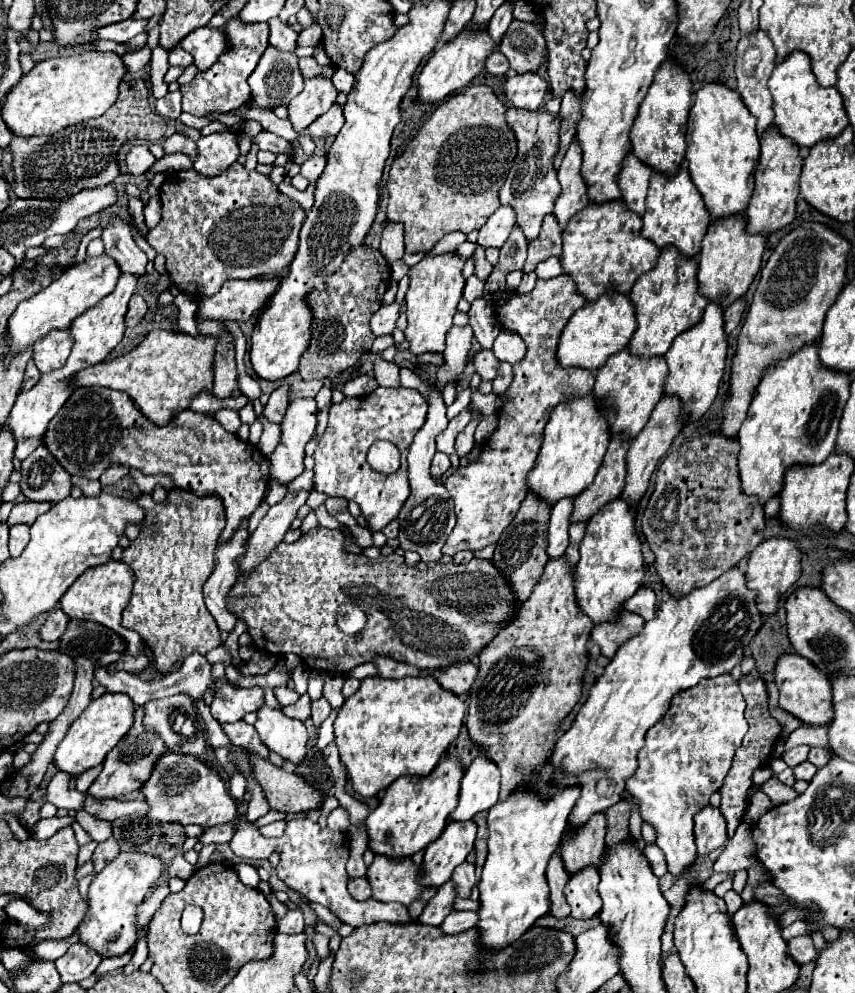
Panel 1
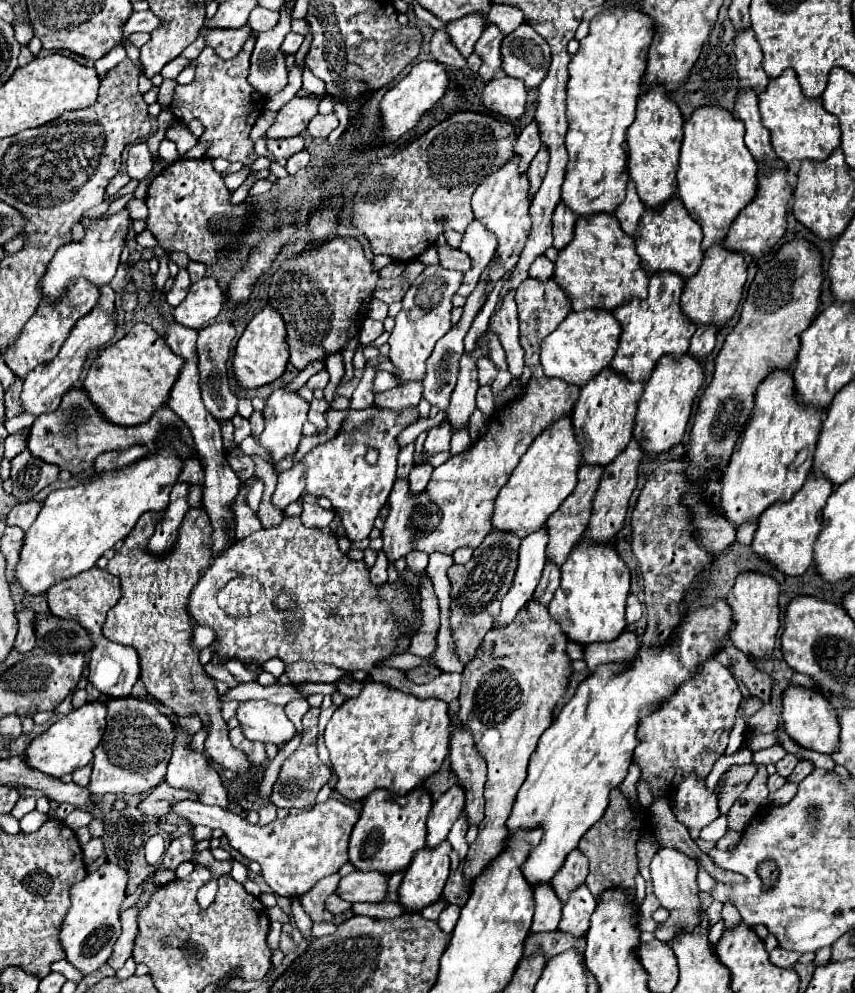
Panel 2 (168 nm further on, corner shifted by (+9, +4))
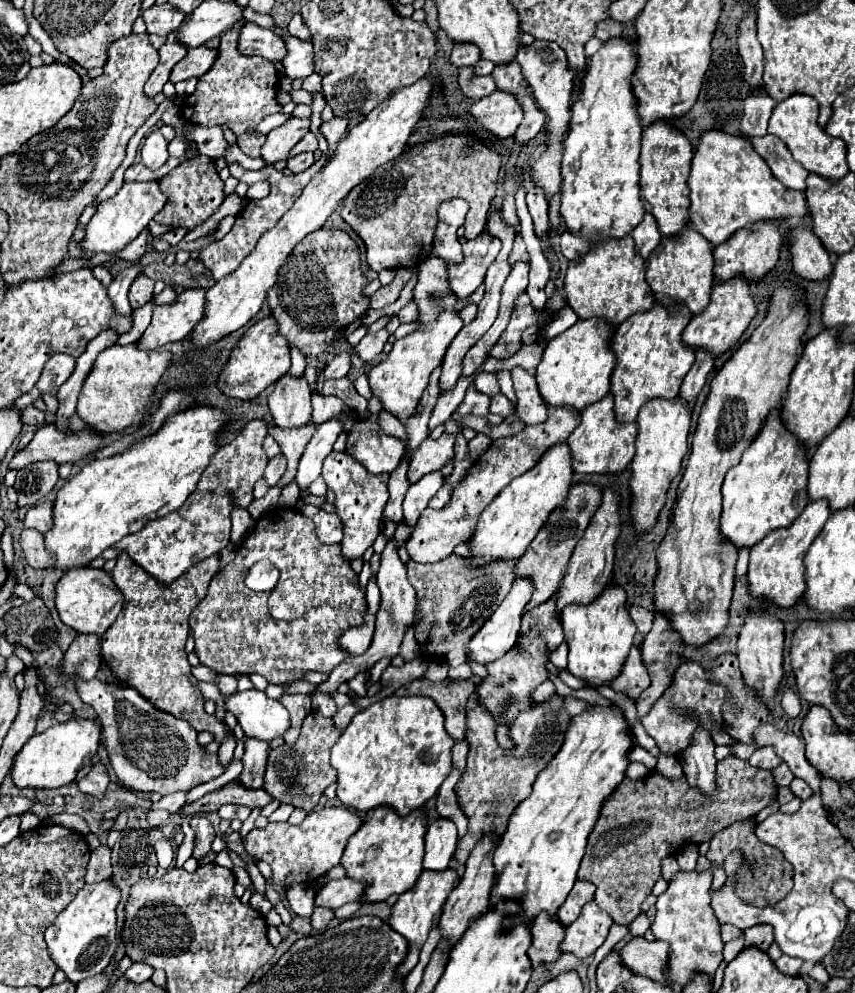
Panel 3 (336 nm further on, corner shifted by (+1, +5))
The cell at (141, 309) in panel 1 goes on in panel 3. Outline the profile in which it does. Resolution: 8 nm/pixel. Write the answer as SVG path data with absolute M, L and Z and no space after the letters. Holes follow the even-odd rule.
M145 275L135 277L135 281L133 281L131 289L129 289L131 307L133 307L133 309L143 307L151 297L153 297L153 279L149 279L149 277L145 277Z

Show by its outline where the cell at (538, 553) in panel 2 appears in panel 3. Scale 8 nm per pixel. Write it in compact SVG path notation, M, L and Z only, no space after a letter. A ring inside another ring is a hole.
M521 577L521 579L517 579L517 581L513 583L513 589L511 589L509 595L505 597L505 601L497 607L497 611L495 611L495 613L489 617L489 621L473 635L471 643L467 645L467 651L469 651L471 659L475 659L477 663L485 665L485 663L489 663L489 661L493 661L493 659L503 657L505 651L509 651L509 649L515 645L515 641L517 641L517 637L519 637L519 629L521 629L523 607L529 603L531 595L533 595L533 583L531 583L531 579Z

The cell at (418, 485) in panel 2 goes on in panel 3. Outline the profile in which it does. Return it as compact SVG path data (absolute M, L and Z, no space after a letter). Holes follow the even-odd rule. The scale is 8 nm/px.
M437 471L437 473L427 473L425 477L421 477L417 483L409 487L405 503L403 503L403 511L411 527L417 523L423 509L429 507L431 497L441 489L441 485L443 485L443 475Z

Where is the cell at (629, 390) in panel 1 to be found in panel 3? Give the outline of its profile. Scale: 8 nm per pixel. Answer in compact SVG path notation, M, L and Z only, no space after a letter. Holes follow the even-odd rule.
M607 393L601 401L591 403L581 413L579 427L569 435L573 471L575 473L621 473L635 455L637 423L619 423L613 411L613 395Z

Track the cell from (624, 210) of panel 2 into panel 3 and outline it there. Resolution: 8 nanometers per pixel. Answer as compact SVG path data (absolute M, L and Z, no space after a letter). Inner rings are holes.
M645 213L641 223L631 231L631 237L635 239L635 247L643 259L647 259L647 253L655 249L655 243L659 243L661 233L657 229L657 223L651 213Z

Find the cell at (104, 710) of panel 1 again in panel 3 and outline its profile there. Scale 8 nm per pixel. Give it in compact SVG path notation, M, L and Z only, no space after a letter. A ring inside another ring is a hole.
M69 719L65 723L57 723L43 733L33 735L25 747L17 753L15 765L11 769L13 781L17 787L43 787L43 789L59 789L71 783L77 771L91 763L101 743L101 723L93 719Z

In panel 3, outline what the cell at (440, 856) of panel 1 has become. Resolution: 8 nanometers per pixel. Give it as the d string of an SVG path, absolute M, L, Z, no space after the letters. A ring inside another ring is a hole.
M445 869L445 871L423 871L421 877L417 879L417 883L399 895L399 901L393 905L393 911L391 911L391 927L395 927L395 931L399 931L407 941L409 941L409 947L411 951L407 953L407 959L403 961L403 975L407 975L415 965L417 965L417 959L419 959L419 951L429 935L429 931L439 923L441 919L441 911L443 911L443 905L449 897L449 893L455 889L459 877L453 869Z

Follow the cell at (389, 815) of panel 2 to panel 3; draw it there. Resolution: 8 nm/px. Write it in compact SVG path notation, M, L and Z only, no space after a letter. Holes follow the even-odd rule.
M377 807L371 811L371 817L359 827L359 831L349 839L341 865L347 869L347 877L357 879L357 881L365 881L367 889L365 889L365 899L367 901L383 901L393 893L403 893L407 889L411 889L421 871L423 871L423 839L425 839L425 831L427 831L427 817L423 809L415 809L411 811L407 817L401 817L395 813L395 809L391 807Z

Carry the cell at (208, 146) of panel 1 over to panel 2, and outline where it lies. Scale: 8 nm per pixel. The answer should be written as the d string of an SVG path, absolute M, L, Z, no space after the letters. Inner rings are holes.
M251 38L241 54L233 60L219 58L215 50L203 50L195 60L195 80L187 86L175 88L175 100L169 110L185 124L199 120L205 126L205 134L199 138L201 142L209 144L205 158L225 158L227 162L241 162L243 166L257 160L249 132L259 114L265 110L265 98L247 82L253 44L255 40Z

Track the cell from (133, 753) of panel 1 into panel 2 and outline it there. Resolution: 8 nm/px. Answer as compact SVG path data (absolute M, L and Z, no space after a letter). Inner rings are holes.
M133 696L109 698L105 706L107 728L103 740L95 748L91 784L87 786L89 792L105 794L99 790L115 790L113 794L141 794L155 788L165 778L171 760L175 722L153 702Z

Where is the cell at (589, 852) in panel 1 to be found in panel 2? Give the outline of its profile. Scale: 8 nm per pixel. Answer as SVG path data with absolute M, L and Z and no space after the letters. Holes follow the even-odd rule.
M573 850L563 868L555 874L555 880L551 882L557 898L561 902L565 902L569 898L569 894L579 886L579 884L585 884L585 878L587 878L587 858L583 854L579 854L579 850Z

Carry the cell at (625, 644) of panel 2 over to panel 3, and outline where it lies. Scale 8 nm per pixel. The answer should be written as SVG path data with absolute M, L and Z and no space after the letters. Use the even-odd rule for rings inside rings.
M631 647L631 653L627 655L621 673L609 683L617 693L627 691L627 695L631 695L631 699L637 699L641 695L643 689L649 687L649 675L641 663L641 651L639 647Z

